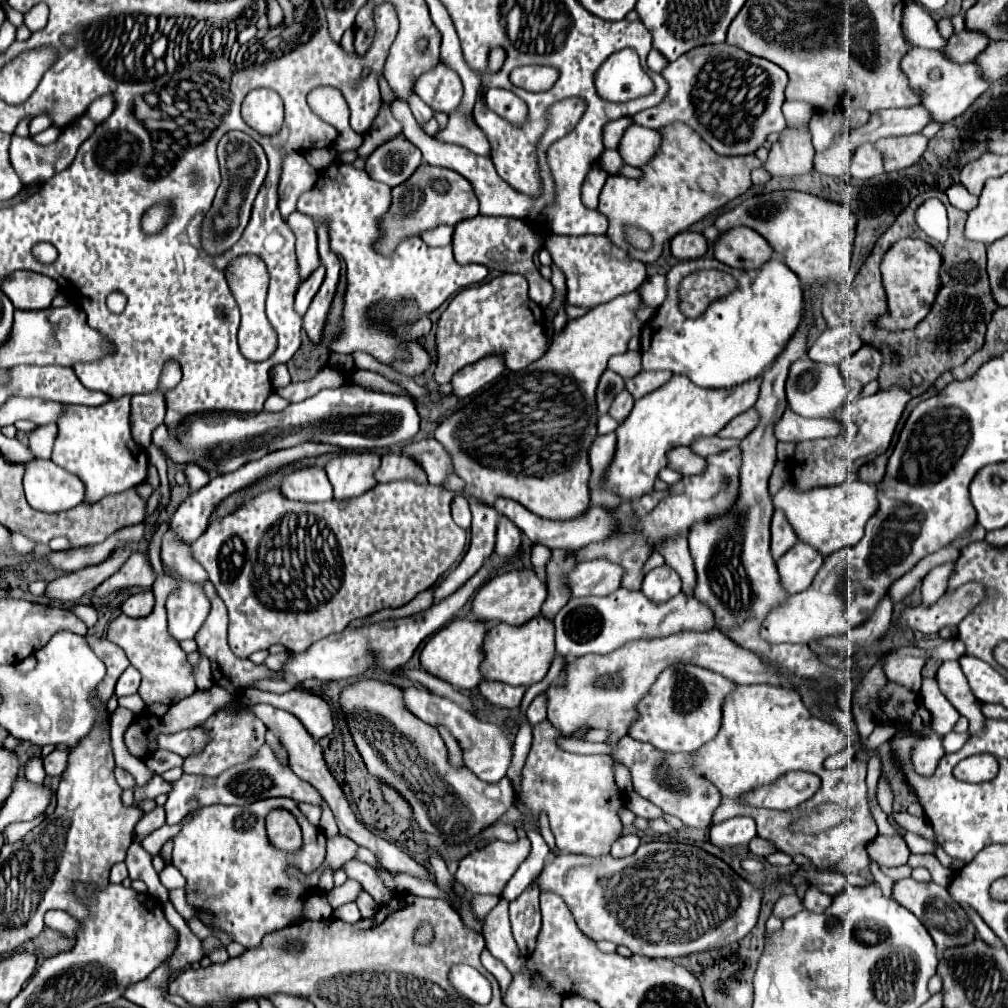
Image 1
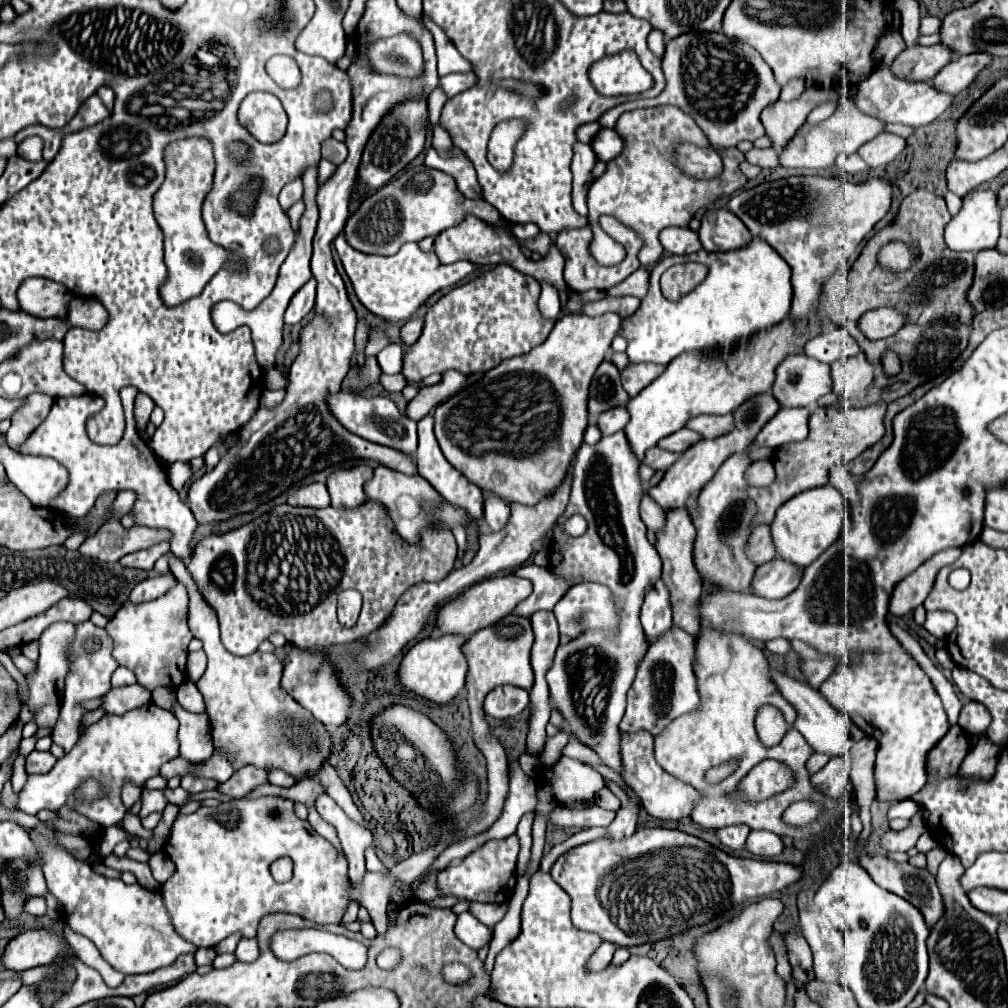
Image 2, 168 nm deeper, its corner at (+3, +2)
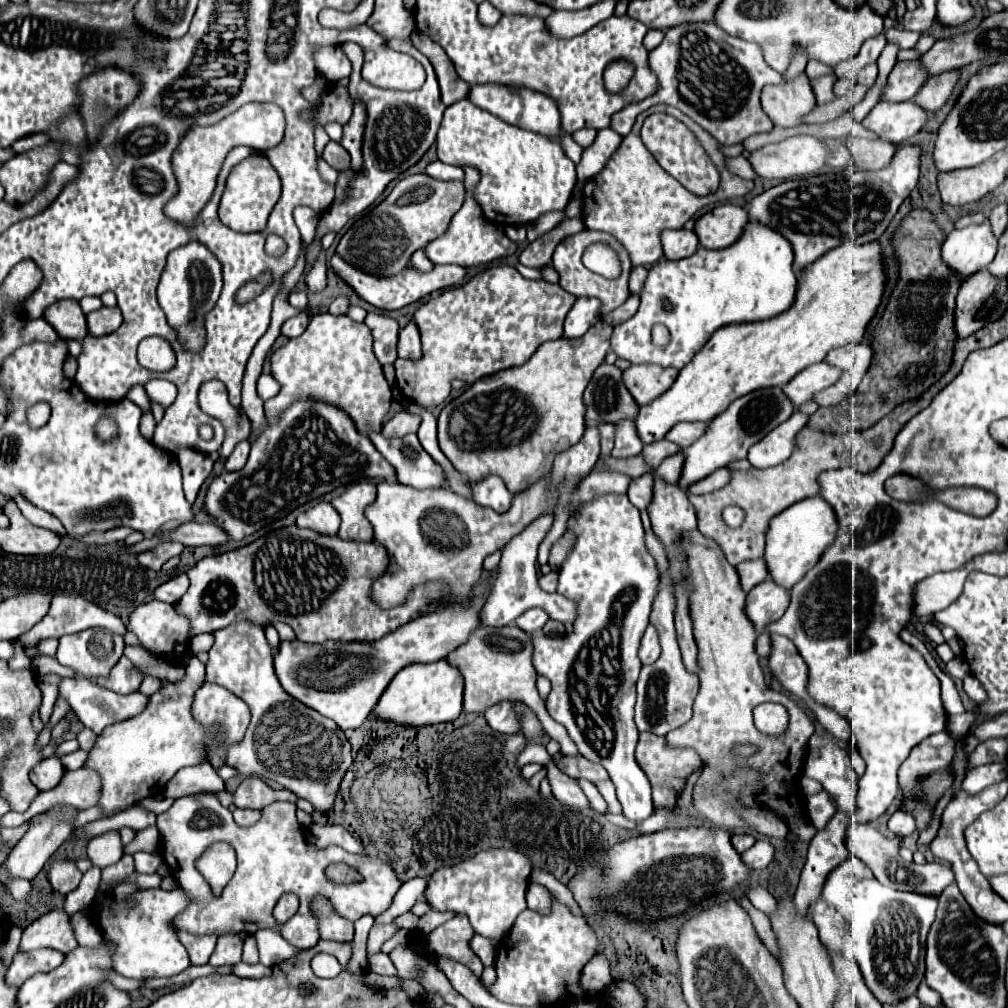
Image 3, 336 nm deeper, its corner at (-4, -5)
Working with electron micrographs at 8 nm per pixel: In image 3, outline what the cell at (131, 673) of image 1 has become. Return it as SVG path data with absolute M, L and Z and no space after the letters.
M121 656L121 660L115 664L115 668L109 672L107 678L99 678L97 684L113 690L117 694L131 694L139 690L139 684L143 680L143 674L133 666L133 662L127 656Z

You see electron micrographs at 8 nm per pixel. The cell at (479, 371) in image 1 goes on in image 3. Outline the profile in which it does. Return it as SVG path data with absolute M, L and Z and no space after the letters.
M399 412L387 424L383 424L383 436L401 438L405 434L417 432L417 428L419 428L419 416L413 416L413 414L407 414L407 412Z

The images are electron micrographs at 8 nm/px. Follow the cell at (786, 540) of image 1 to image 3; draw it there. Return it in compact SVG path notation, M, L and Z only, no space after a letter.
M763 558L755 560L755 562L743 562L737 566L737 574L739 574L739 582L741 582L741 588L745 592L749 592L753 586L757 586L759 582L767 580L767 566L763 562Z

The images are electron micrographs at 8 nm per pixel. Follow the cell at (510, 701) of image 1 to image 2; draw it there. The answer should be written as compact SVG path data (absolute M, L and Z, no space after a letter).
M500 685L484 699L484 713L496 719L508 719L522 713L528 705L528 691L514 685Z

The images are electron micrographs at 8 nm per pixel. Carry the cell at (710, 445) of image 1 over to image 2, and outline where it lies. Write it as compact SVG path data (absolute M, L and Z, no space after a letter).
M680 429L672 435L668 435L668 439L662 439L658 443L658 447L664 447L668 451L674 451L674 453L684 453L686 449L690 449L692 445L696 445L698 441L702 441L704 437L696 431L690 431L690 429Z

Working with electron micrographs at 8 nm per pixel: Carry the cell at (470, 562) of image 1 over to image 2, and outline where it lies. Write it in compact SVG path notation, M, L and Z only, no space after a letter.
M426 415L422 421L418 421L418 451L416 451L416 461L418 461L418 473L442 495L442 499L446 503L452 503L458 509L464 509L466 517L468 517L468 525L466 525L466 535L468 535L468 553L476 553L478 551L478 529L480 529L480 521L484 519L484 497L482 491L470 483L468 479L464 479L464 475L460 475L460 471L456 471L446 457L442 455L438 441L434 437L434 419L432 415Z

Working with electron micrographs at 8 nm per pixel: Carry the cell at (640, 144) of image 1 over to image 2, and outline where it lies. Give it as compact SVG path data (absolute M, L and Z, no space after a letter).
M600 129L600 133L594 137L590 145L594 147L594 151L598 151L600 161L612 161L616 159L616 155L624 151L626 143L614 129Z

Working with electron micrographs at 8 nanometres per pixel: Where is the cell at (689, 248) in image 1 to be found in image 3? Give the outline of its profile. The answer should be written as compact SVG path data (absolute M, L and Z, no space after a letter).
M681 228L681 230L663 230L661 232L661 246L663 246L665 258L681 260L681 258L691 256L697 250L699 242L697 242L695 232Z

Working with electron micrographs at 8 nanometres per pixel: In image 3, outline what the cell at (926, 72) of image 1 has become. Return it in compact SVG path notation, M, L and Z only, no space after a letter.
M879 102L865 116L863 126L875 132L879 138L897 146L909 140L913 134L917 134L925 126L927 118L929 114L915 102L899 102L899 104Z

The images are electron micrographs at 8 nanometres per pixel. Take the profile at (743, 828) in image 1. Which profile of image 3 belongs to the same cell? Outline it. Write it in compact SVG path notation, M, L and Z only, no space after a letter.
M733 834L733 836L731 836L731 844L733 844L733 848L741 854L741 852L749 850L749 848L755 844L755 838L753 838L751 834Z

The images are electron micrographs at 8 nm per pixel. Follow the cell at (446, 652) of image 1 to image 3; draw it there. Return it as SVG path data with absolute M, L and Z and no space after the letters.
M445 660L433 664L411 664L395 674L379 698L373 716L397 726L431 726L455 720L463 710L463 676Z

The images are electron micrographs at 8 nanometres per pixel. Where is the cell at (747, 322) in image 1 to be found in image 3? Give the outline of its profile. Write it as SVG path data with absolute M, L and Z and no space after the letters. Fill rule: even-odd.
M747 222L743 228L743 234L739 236L739 242L729 248L721 250L707 250L699 248L693 256L683 260L667 260L661 258L649 268L647 280L641 288L641 304L633 318L621 322L615 326L611 334L611 350L619 356L629 360L631 364L661 364L661 366L673 366L681 370L711 338L711 334L727 324L735 322L757 322L767 320L783 310L787 310L795 298L797 278L793 274L793 250L787 238L783 234L775 232L773 228L759 224L759 222ZM653 324L663 324L671 332L671 342L665 348L657 348L651 342L651 328Z

